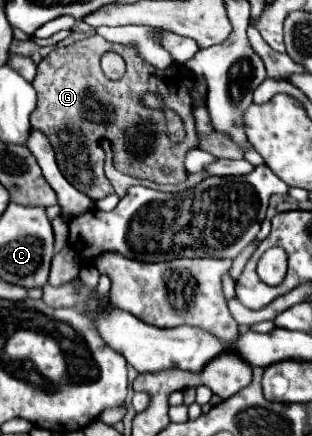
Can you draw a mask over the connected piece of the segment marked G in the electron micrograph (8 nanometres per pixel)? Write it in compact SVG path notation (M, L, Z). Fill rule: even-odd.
M91 35L83 41L75 41L69 47L59 47L37 65L37 75L33 81L33 87L37 91L37 107L31 113L31 127L49 137L57 155L57 165L61 165L61 173L65 173L65 179L93 201L99 201L113 193L113 187L103 173L103 139L111 143L113 159L117 171L121 173L127 173L135 179L169 185L177 185L187 179L187 171L183 167L185 155L187 151L199 147L193 117L193 99L189 91L181 91L175 81L159 77L165 75L153 69L151 63L143 61L133 47L109 43L101 35ZM107 51L119 53L127 63L127 73L119 81L107 79L101 71L99 59ZM145 91L161 93L167 107L179 113L187 131L183 141L169 141L165 115L161 111L151 111L139 103ZM161 167L171 167L173 173L165 175L161 173Z

